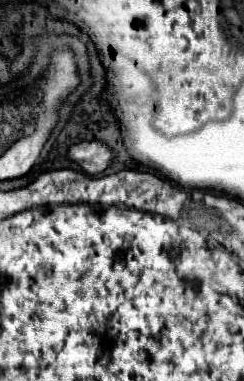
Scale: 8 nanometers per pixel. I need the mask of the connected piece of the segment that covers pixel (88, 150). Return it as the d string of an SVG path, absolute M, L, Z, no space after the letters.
M93 140L93 142L73 144L67 150L67 158L71 162L77 162L83 172L99 174L99 172L103 172L109 166L109 162L113 158L113 152L105 144Z

